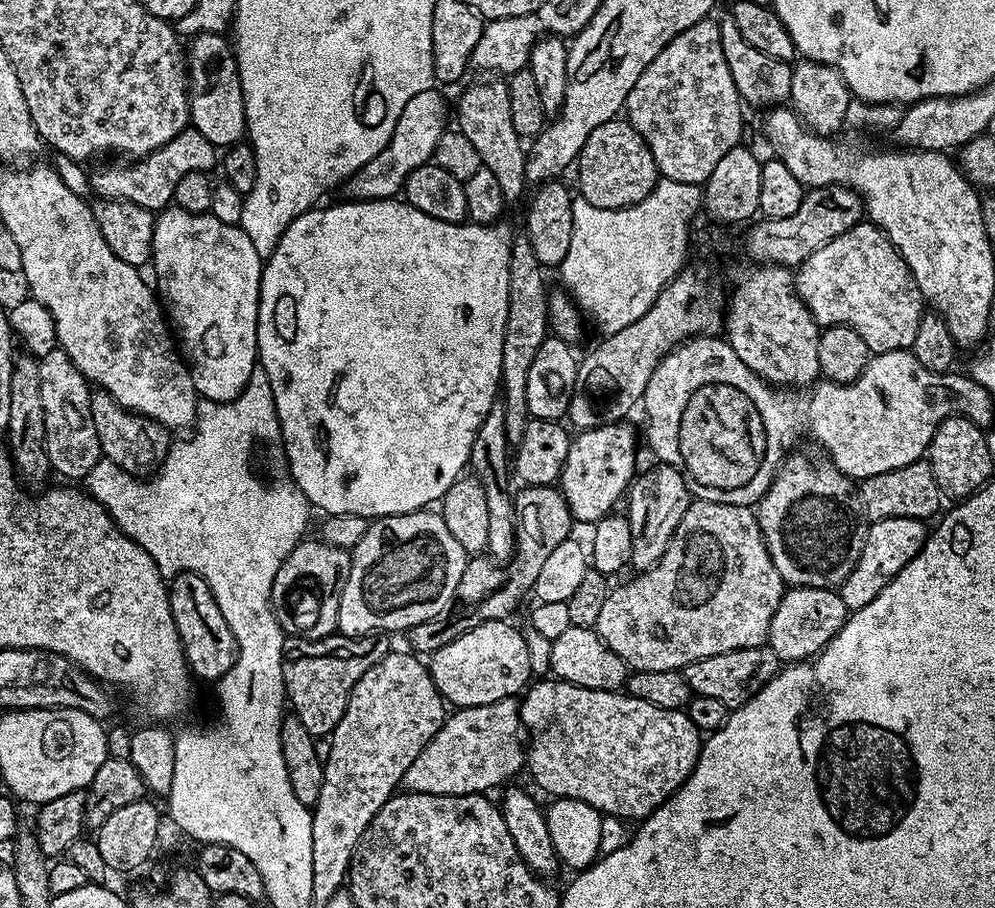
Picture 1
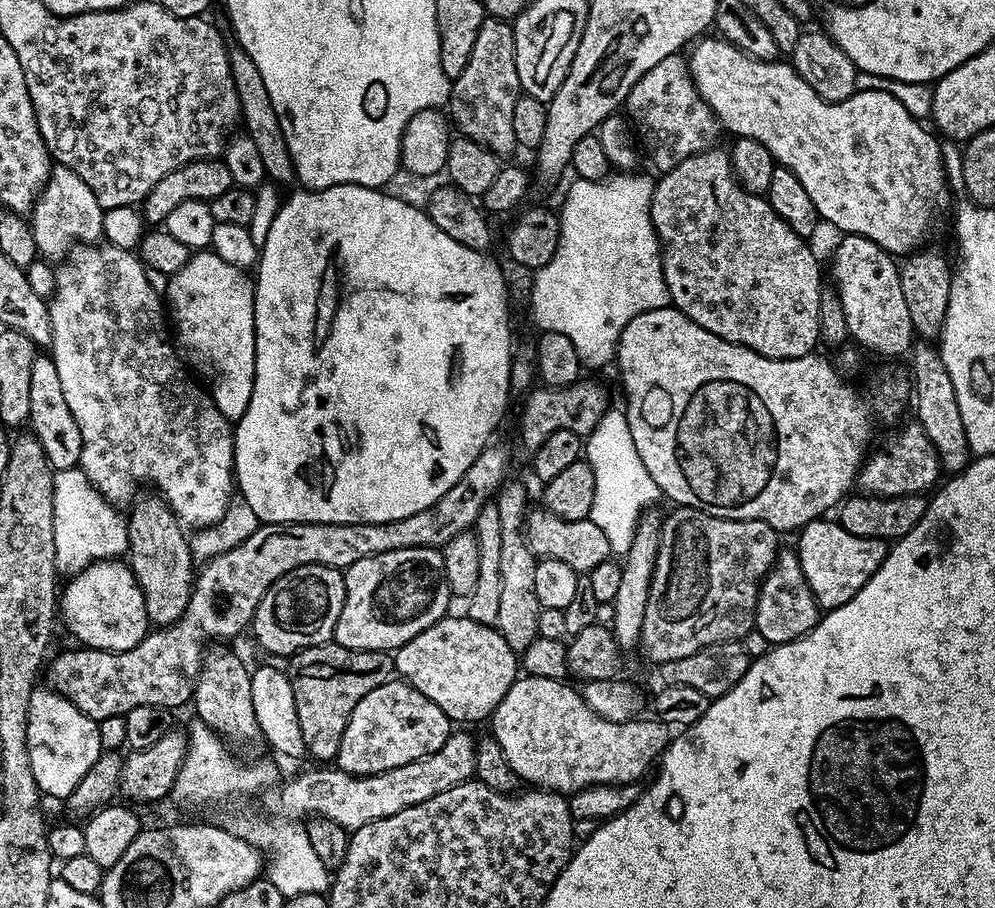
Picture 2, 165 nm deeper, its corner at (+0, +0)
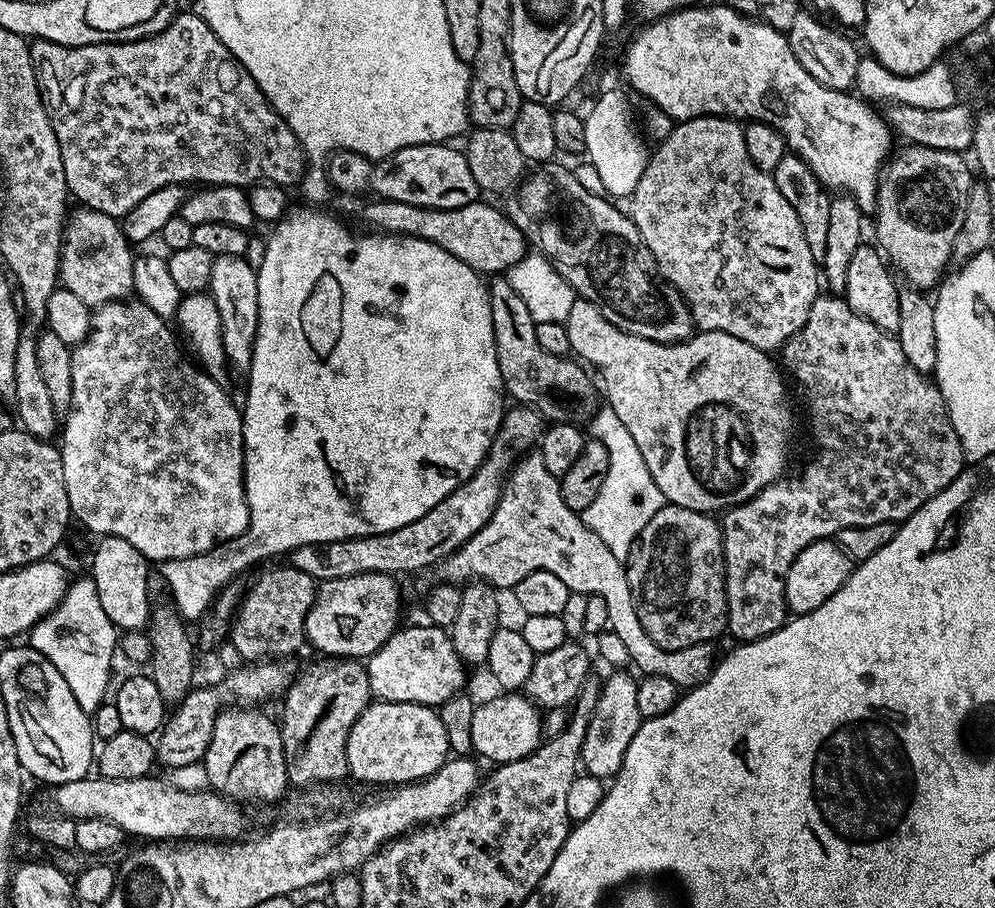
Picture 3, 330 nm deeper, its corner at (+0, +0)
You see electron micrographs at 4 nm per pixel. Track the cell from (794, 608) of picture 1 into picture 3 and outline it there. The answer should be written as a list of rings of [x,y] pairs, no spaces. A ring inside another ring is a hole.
[[[821,294],[817,296],[814,306],[810,306],[810,314],[806,318],[806,322],[802,326],[802,330],[798,330],[798,334],[791,336],[784,344],[782,355],[784,355],[785,365],[783,364],[783,367],[786,369],[786,372],[786,367],[788,367],[789,373],[787,372],[787,375],[790,377],[790,380],[790,375],[792,375],[793,382],[800,387],[800,392],[804,395],[804,404],[808,407],[808,428],[812,431],[812,440],[816,443],[816,448],[820,451],[820,453],[818,453],[817,456],[814,457],[813,460],[810,461],[809,464],[806,465],[805,468],[793,478],[793,480],[788,480],[789,478],[776,480],[770,486],[763,488],[757,496],[750,498],[747,502],[745,502],[745,504],[735,504],[733,508],[727,509],[727,511],[723,513],[722,523],[720,524],[720,533],[724,535],[724,585],[726,586],[726,602],[728,603],[728,627],[726,632],[729,637],[732,635],[734,638],[733,641],[736,642],[747,642],[749,640],[757,640],[758,638],[766,638],[770,634],[777,632],[777,630],[779,630],[784,624],[788,623],[790,613],[788,611],[788,604],[784,601],[784,579],[790,570],[790,566],[794,562],[794,558],[798,558],[798,554],[802,550],[806,550],[806,546],[810,546],[819,540],[827,540],[835,537],[836,532],[838,530],[846,530],[846,526],[858,526],[862,522],[871,522],[873,524],[877,524],[878,522],[890,522],[891,524],[896,524],[897,522],[908,520],[918,509],[920,509],[922,505],[924,505],[925,502],[927,502],[930,498],[934,498],[934,494],[938,494],[946,486],[950,486],[950,482],[954,482],[954,478],[958,478],[958,474],[964,471],[966,467],[966,457],[964,455],[964,451],[962,450],[962,442],[958,442],[958,434],[954,434],[954,426],[950,422],[950,414],[946,410],[946,402],[942,398],[940,387],[929,379],[925,373],[914,370],[914,366],[910,366],[910,361],[906,359],[906,354],[902,354],[902,346],[898,343],[893,333],[884,332],[878,326],[874,326],[874,322],[870,322],[866,318],[859,316],[859,314],[856,313],[850,305],[848,305],[847,300],[841,298],[839,295]]]

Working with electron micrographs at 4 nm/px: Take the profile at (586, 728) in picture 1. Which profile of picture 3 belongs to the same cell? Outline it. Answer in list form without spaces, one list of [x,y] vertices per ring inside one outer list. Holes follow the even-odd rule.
[[[519,691],[504,692],[489,700],[479,701],[474,710],[474,722],[470,722],[472,752],[485,756],[493,765],[514,762],[526,758],[542,743],[542,712],[537,705]]]

